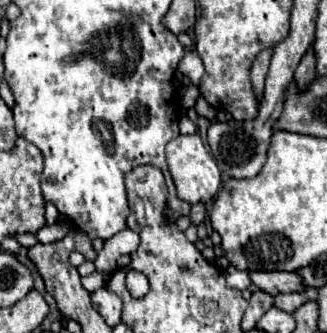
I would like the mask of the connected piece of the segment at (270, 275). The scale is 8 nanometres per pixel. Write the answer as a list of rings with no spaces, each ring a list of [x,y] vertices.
[[[252,272],[250,278],[262,292],[268,292],[272,296],[276,296],[278,292],[288,294],[288,292],[300,292],[300,288],[306,288],[304,280],[300,280],[296,272]]]

